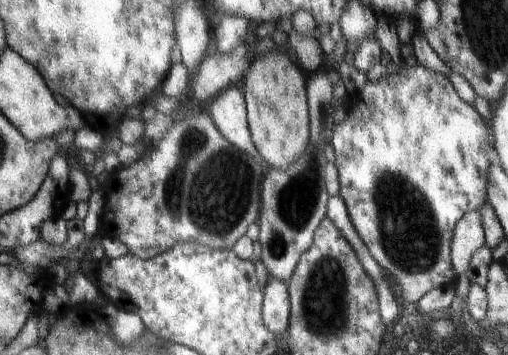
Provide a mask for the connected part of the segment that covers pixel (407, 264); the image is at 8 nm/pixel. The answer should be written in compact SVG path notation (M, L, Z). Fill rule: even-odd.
M419 63L416 66L403 64L396 74L388 74L376 82L368 81L363 91L353 96L348 104L344 122L338 125L334 132L330 134L331 145L334 148L336 159L338 184L340 184L339 198L346 204L350 222L352 222L358 238L362 240L362 244L366 246L366 250L370 252L374 262L386 272L390 272L390 277L398 280L396 282L400 284L402 296L407 303L416 304L430 290L456 286L458 275L451 260L454 228L464 214L472 210L478 210L487 203L486 184L490 160L488 159L489 139L484 123L485 120L480 117L474 106L466 104L454 91L447 76L432 72L432 70L421 66Z

